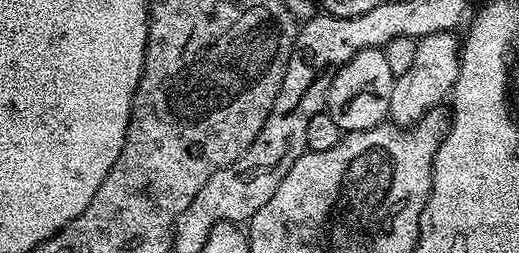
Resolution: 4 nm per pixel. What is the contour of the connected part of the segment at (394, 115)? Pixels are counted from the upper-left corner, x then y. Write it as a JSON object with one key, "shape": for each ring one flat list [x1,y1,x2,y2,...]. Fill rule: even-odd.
{"shape":[[441,31,440,33,432,33,425,35,424,38,418,40,416,45,416,57,412,61,412,65,408,68,408,73,397,76,392,85,392,101,390,102,389,122,399,125,409,125,420,122,428,112,439,106,443,102,442,98,449,96,454,89,454,83,458,80,460,73,460,39,454,31]]}

